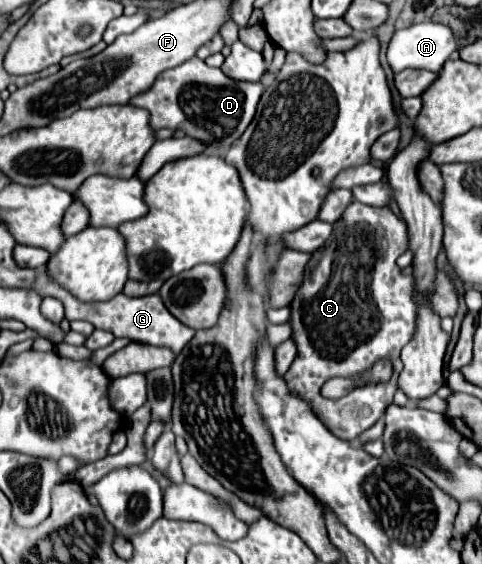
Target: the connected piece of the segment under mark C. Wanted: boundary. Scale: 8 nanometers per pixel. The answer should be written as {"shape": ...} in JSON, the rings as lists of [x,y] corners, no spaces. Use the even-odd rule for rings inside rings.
{"shape":[[[354,201],[354,203],[350,203],[350,207],[346,209],[346,213],[342,215],[342,219],[338,219],[338,221],[334,223],[334,233],[332,233],[332,237],[330,237],[330,243],[320,249],[320,257],[316,259],[316,263],[314,263],[314,267],[310,269],[308,277],[306,277],[304,283],[300,285],[300,289],[298,289],[298,293],[296,293],[296,297],[294,297],[294,301],[290,303],[290,309],[292,309],[290,323],[292,323],[292,329],[294,329],[292,337],[294,337],[296,345],[298,345],[298,357],[294,359],[292,367],[290,367],[288,373],[284,375],[284,377],[286,377],[286,383],[288,383],[290,391],[294,391],[298,397],[302,397],[304,401],[308,401],[308,403],[312,405],[312,409],[314,409],[314,413],[318,415],[318,419],[330,429],[330,433],[334,433],[334,435],[340,437],[340,439],[356,441],[366,429],[370,429],[370,427],[384,415],[386,407],[392,405],[394,393],[398,391],[398,375],[400,375],[400,371],[402,371],[402,361],[400,361],[398,357],[400,357],[402,347],[414,337],[414,333],[416,333],[416,319],[418,319],[416,281],[414,281],[414,277],[402,277],[402,271],[400,271],[400,267],[396,265],[396,259],[398,259],[404,251],[408,251],[408,247],[410,247],[410,245],[408,245],[408,227],[406,227],[406,223],[404,223],[398,215],[394,215],[394,213],[392,213],[390,209],[386,209],[386,207],[384,207],[384,209],[374,209],[374,207],[370,207],[370,205],[364,205],[364,203]],[[386,357],[390,357],[390,359],[394,361],[394,375],[392,375],[392,379],[390,379],[388,383],[364,385],[362,389],[356,389],[356,391],[352,391],[350,395],[346,395],[346,397],[342,397],[342,399],[336,399],[336,401],[324,399],[324,397],[320,395],[320,387],[322,387],[328,379],[332,379],[332,377],[356,377],[358,373],[366,371],[366,369],[370,367],[370,363],[374,363],[374,361],[378,361],[378,359],[386,359]]]}

